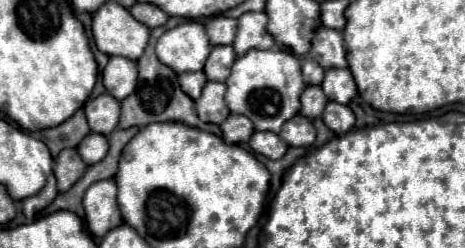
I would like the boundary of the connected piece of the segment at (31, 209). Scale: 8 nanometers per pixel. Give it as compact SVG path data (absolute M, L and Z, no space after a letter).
M50 174L48 180L46 180L46 186L44 186L38 194L28 196L28 198L22 200L22 206L24 206L24 214L26 214L26 218L34 218L34 214L36 214L38 210L46 208L46 206L54 200L56 194L58 194L56 178L54 178L54 174Z

